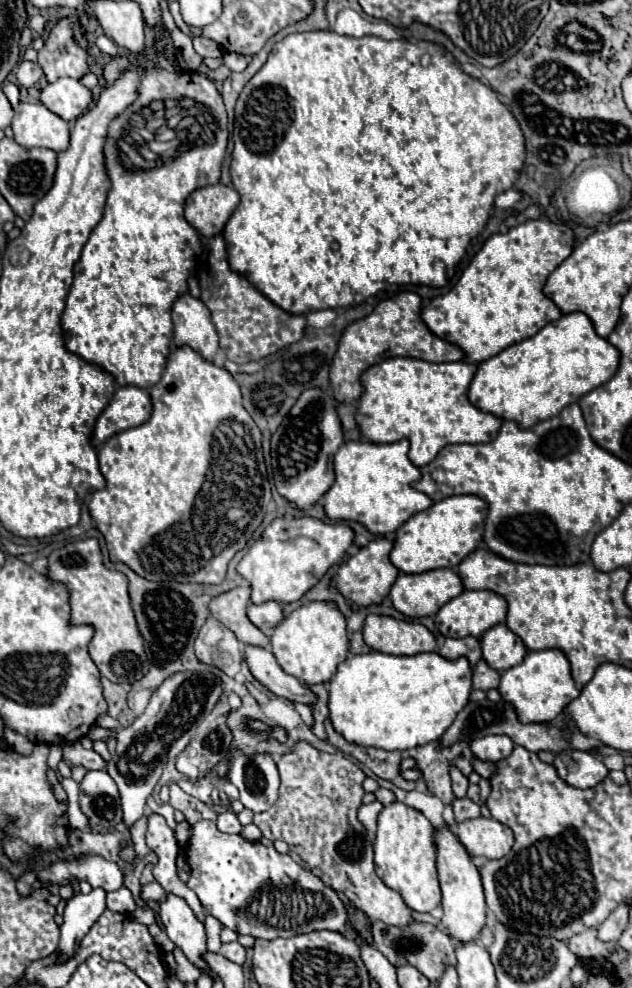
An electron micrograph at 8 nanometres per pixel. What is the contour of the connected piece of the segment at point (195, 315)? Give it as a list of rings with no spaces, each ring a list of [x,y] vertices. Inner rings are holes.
[[[185,292],[175,300],[171,316],[175,344],[187,344],[205,360],[213,360],[219,348],[219,338],[211,322],[209,308],[203,304],[203,300],[193,298],[189,292]]]

